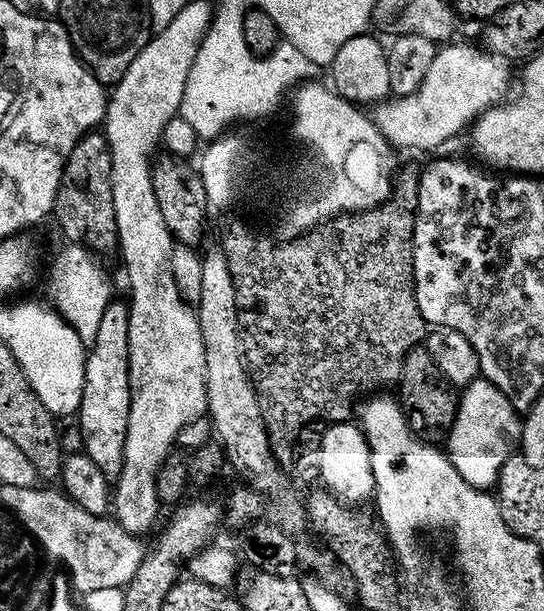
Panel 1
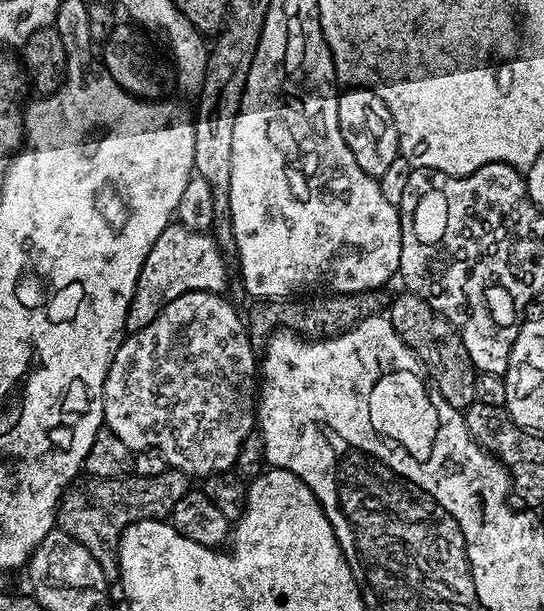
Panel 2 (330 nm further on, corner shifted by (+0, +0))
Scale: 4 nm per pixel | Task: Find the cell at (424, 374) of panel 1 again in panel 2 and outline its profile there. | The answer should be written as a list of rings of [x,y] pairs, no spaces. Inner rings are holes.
[[[407,290],[401,292],[401,296],[394,297],[392,305],[386,308],[388,321],[392,323],[395,332],[404,339],[408,349],[416,355],[435,391],[440,392],[442,398],[450,402],[450,406],[458,410],[467,410],[471,404],[476,403],[474,382],[477,370],[472,364],[462,338],[446,317],[434,311],[430,302],[426,302],[413,292]]]

